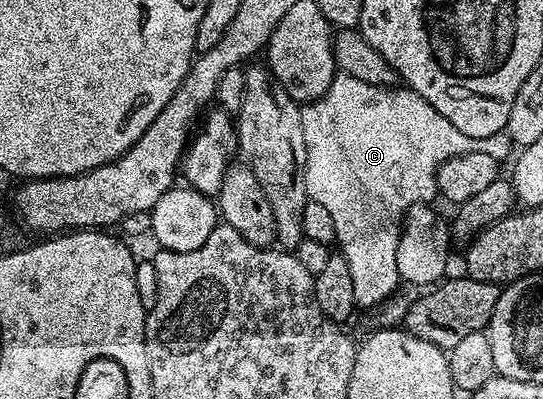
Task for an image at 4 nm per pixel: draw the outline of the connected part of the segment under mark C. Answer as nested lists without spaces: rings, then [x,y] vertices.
[[[344,74],[334,76],[331,86],[318,100],[306,103],[301,109],[303,142],[307,146],[305,185],[311,200],[319,202],[331,214],[335,222],[335,241],[339,254],[347,262],[351,283],[355,289],[357,308],[372,310],[390,295],[390,276],[396,273],[395,254],[399,246],[402,223],[410,210],[416,209],[424,200],[438,195],[437,171],[447,158],[459,154],[486,152],[504,158],[511,149],[508,135],[491,138],[467,138],[447,118],[431,106],[419,94],[404,86],[386,86],[363,82]]]

